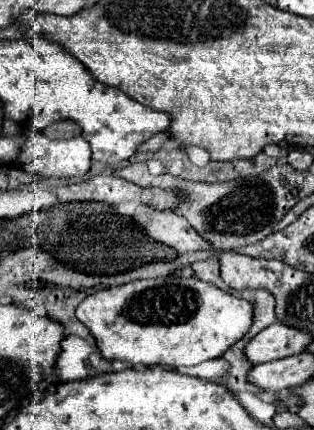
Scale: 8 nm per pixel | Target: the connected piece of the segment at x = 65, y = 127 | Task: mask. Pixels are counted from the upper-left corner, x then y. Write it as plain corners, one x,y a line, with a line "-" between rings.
61,120
61,122
55,122
53,126
47,128
47,136
49,138
73,138
75,130
81,130
79,126
75,126
75,122

